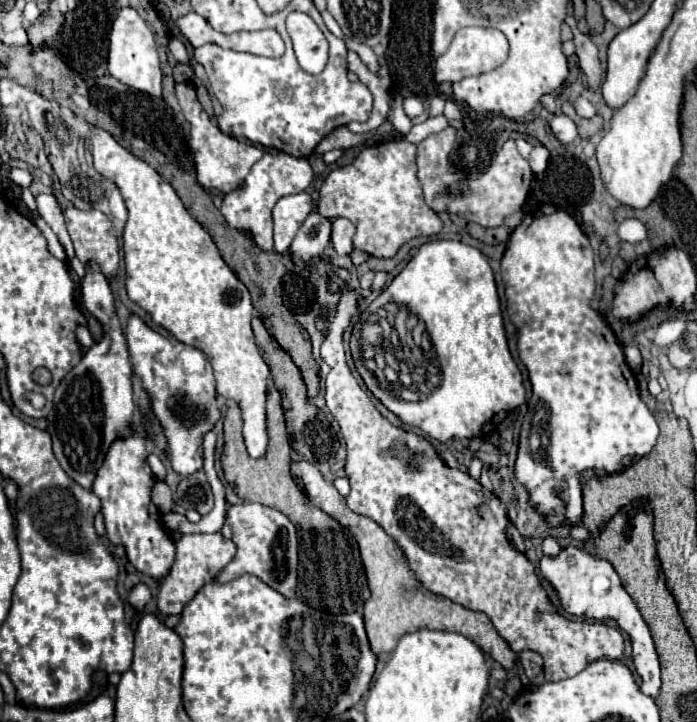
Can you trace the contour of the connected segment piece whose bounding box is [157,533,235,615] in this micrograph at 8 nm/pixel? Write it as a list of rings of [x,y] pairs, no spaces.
[[[221,533],[203,535],[197,537],[197,545],[177,545],[177,557],[169,571],[169,575],[163,579],[157,595],[157,607],[163,615],[177,615],[185,603],[209,581],[215,579],[215,575],[235,557],[235,545],[233,541],[225,539]]]

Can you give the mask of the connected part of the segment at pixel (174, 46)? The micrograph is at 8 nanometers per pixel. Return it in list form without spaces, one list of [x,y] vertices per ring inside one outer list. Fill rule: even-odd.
[[[171,39],[171,43],[169,43],[169,51],[173,53],[173,57],[179,61],[179,63],[187,63],[189,61],[189,57],[187,57],[187,49],[185,49],[185,45],[179,41],[179,39]]]

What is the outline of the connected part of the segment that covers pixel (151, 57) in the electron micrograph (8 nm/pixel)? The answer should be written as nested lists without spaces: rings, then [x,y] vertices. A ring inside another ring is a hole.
[[[125,7],[119,11],[113,29],[111,29],[111,45],[109,45],[109,73],[125,83],[131,89],[149,93],[153,97],[161,97],[161,69],[159,69],[159,55],[155,47],[153,33],[145,25],[145,21],[139,17],[139,13],[131,7]]]

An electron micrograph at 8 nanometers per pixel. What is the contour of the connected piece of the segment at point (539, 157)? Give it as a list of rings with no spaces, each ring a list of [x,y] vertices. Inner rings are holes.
[[[535,145],[531,155],[529,155],[529,165],[533,173],[543,173],[543,169],[547,169],[547,161],[549,161],[549,151],[543,145]]]

